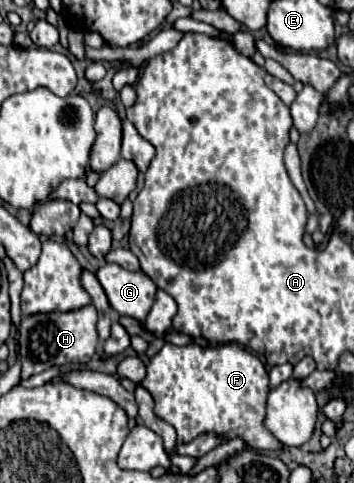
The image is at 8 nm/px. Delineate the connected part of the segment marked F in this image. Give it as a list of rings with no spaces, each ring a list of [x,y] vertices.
[[[231,342],[213,348],[201,348],[197,344],[175,346],[165,344],[147,364],[147,376],[141,386],[155,400],[155,414],[169,422],[177,430],[177,444],[189,442],[199,434],[213,432],[223,440],[241,438],[249,442],[251,450],[283,450],[285,446],[265,428],[265,398],[269,394],[269,374],[259,356],[245,350],[243,346]]]

